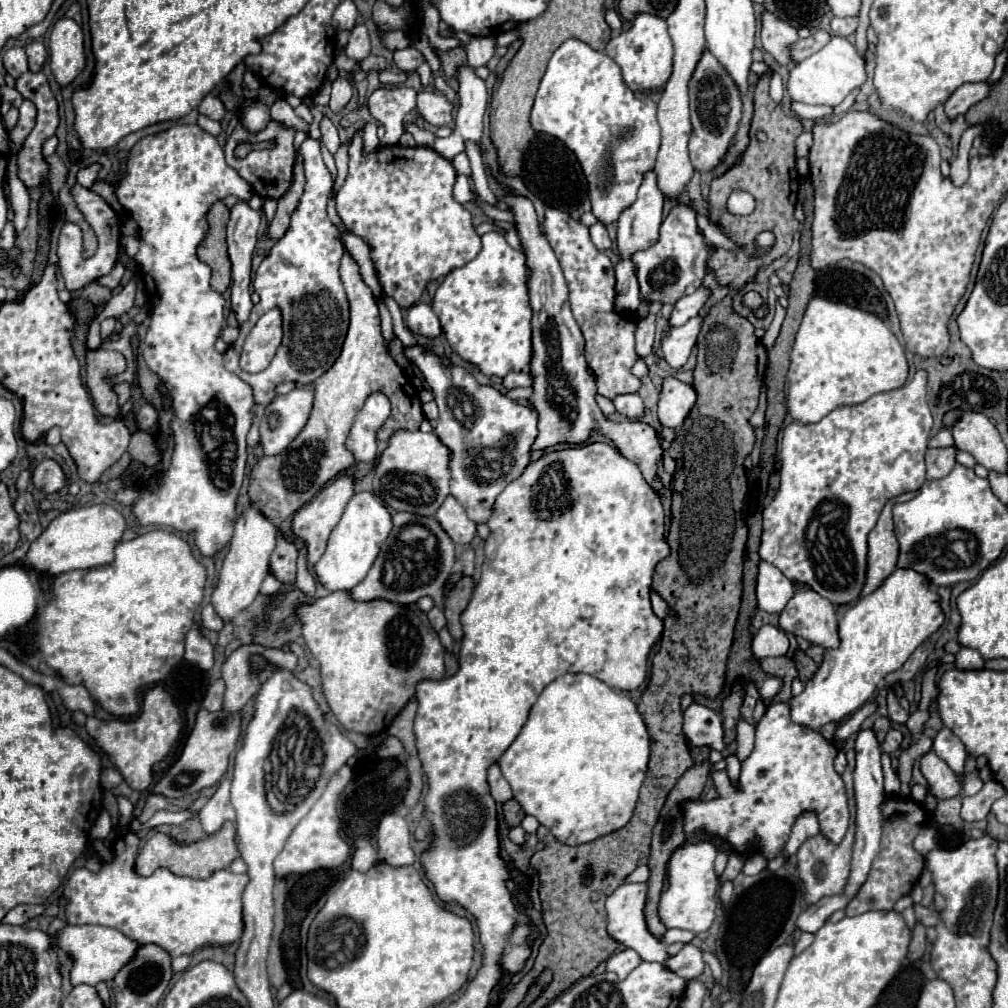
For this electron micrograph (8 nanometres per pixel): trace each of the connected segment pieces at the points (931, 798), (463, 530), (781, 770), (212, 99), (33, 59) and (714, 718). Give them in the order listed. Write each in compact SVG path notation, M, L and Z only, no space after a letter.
M927 752L921 758L921 772L923 772L925 780L929 782L931 790L924 801L927 811L934 811L937 800L947 800L961 792L961 780L935 752Z
M447 496L443 506L437 510L435 520L457 546L467 546L477 534L477 524L469 520L465 508L453 496Z
M789 702L771 704L755 728L755 748L753 752L741 762L741 774L737 786L731 784L727 770L713 770L711 778L717 788L717 798L709 802L685 802L685 834L691 834L693 828L703 828L709 836L719 836L731 844L737 854L751 856L761 854L767 860L773 860L781 854L785 842L789 840L791 828L803 812L815 812L819 820L821 834L839 844L849 828L849 804L847 792L841 776L833 770L833 758L837 756L835 746L825 740L825 736L805 724L797 724L789 716Z
M209 94L199 104L199 112L205 114L205 116L209 116L211 120L221 120L223 114L225 114L225 108L223 108L223 104L221 104L221 100L217 96L211 96Z
M33 40L31 44L25 46L25 52L27 52L27 58L29 58L31 72L39 72L41 66L45 64L45 60L47 60L47 48L39 40Z
M693 702L683 712L683 716L685 716L683 732L693 746L711 746L713 750L725 748L719 712Z

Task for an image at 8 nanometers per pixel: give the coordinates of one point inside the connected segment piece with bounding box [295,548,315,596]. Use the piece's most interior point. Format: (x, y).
(305, 581)

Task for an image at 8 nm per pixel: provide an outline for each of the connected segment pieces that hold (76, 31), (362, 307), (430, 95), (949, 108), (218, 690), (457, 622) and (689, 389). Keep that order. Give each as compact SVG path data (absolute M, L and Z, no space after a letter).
M61 18L51 30L49 64L61 88L69 86L85 68L85 46L79 24L71 18Z
M349 254L343 256L339 272L351 306L351 322L341 354L335 360L335 364L313 382L315 386L313 412L301 434L281 454L261 458L251 472L249 484L251 502L257 504L275 526L291 518L295 510L307 504L331 478L335 478L339 472L355 464L355 456L351 450L347 450L345 440L353 426L355 414L363 408L363 402L373 392L383 392L389 398L393 416L401 416L401 422L405 422L407 430L411 432L419 430L419 424L423 422L421 400L413 390L413 386L403 376L403 372L399 370L399 366L395 364L395 360L389 358L379 328L379 308L375 304L375 296L363 282L359 266Z
M417 92L417 110L423 114L423 118L433 126L445 126L451 122L451 110L453 104L439 92Z
M967 82L959 86L945 102L945 112L949 118L955 118L957 114L965 114L969 106L983 100L991 90L989 82Z
M219 678L209 686L209 690L205 694L205 700L203 700L203 706L211 712L221 710L223 708L223 696L225 696L225 682Z
M463 576L455 590L451 590L445 598L445 618L449 620L447 622L447 628L451 632L451 636L455 640L461 640L463 638L463 626L461 626L461 612L467 608L469 600L471 600L471 592L473 592L473 580Z
M665 378L661 400L659 400L659 420L663 426L679 428L689 416L691 408L697 402L697 390L691 384L685 384L677 378Z

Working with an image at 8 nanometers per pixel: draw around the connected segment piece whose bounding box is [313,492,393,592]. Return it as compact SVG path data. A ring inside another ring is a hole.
M357 492L345 506L345 512L343 512L339 524L333 528L325 554L313 566L319 582L329 592L349 590L349 588L357 586L367 576L373 560L377 558L377 554L381 550L381 544L385 542L385 538L391 532L391 526L393 526L391 512L383 504L383 500L371 492Z

